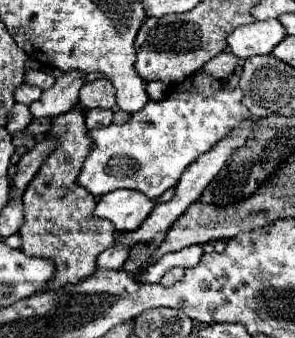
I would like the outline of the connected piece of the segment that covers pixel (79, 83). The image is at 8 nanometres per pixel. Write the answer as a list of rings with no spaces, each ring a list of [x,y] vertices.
[[[80,70],[64,72],[52,88],[44,90],[42,98],[30,104],[34,118],[56,118],[70,112],[80,102],[80,88],[86,84],[86,74]]]

